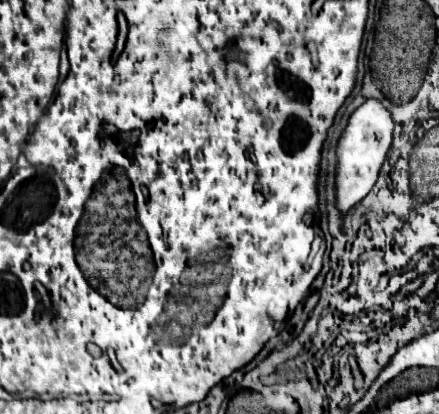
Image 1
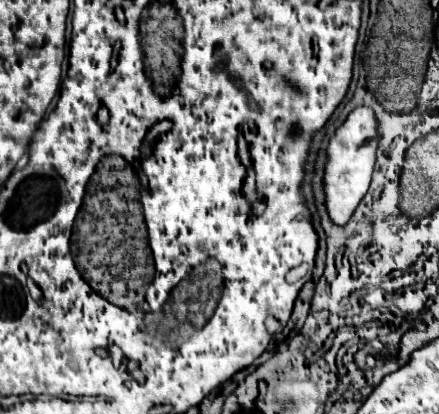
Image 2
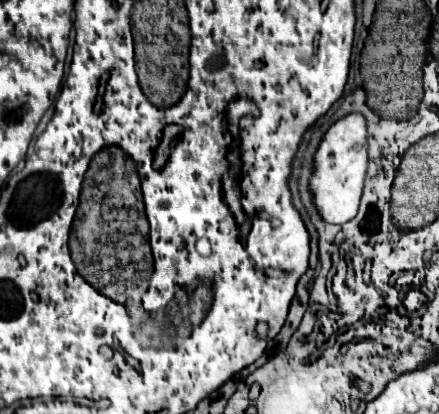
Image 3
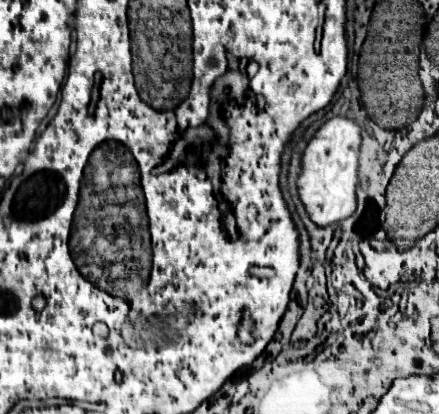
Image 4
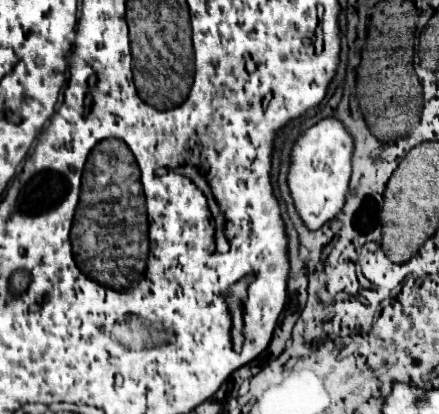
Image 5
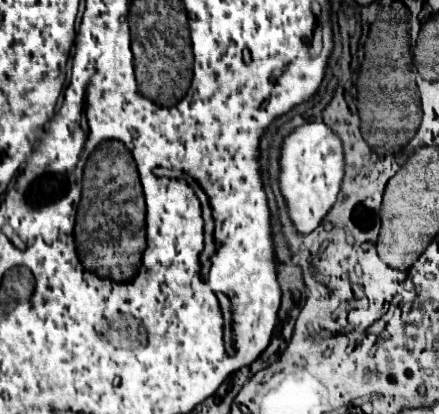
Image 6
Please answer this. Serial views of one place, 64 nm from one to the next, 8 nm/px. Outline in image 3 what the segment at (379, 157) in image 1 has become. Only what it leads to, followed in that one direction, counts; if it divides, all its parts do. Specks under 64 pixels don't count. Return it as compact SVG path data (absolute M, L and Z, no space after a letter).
M354 112L340 118L334 126L330 126L330 130L324 134L316 150L314 166L316 170L310 178L310 188L314 192L314 200L322 218L330 224L346 224L358 212L358 204L366 180L366 168L368 168L366 116Z

